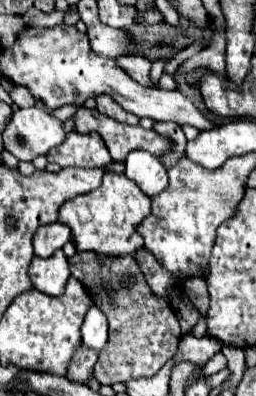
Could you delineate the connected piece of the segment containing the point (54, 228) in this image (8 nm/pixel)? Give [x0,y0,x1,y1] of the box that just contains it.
[33,224,71,258]

